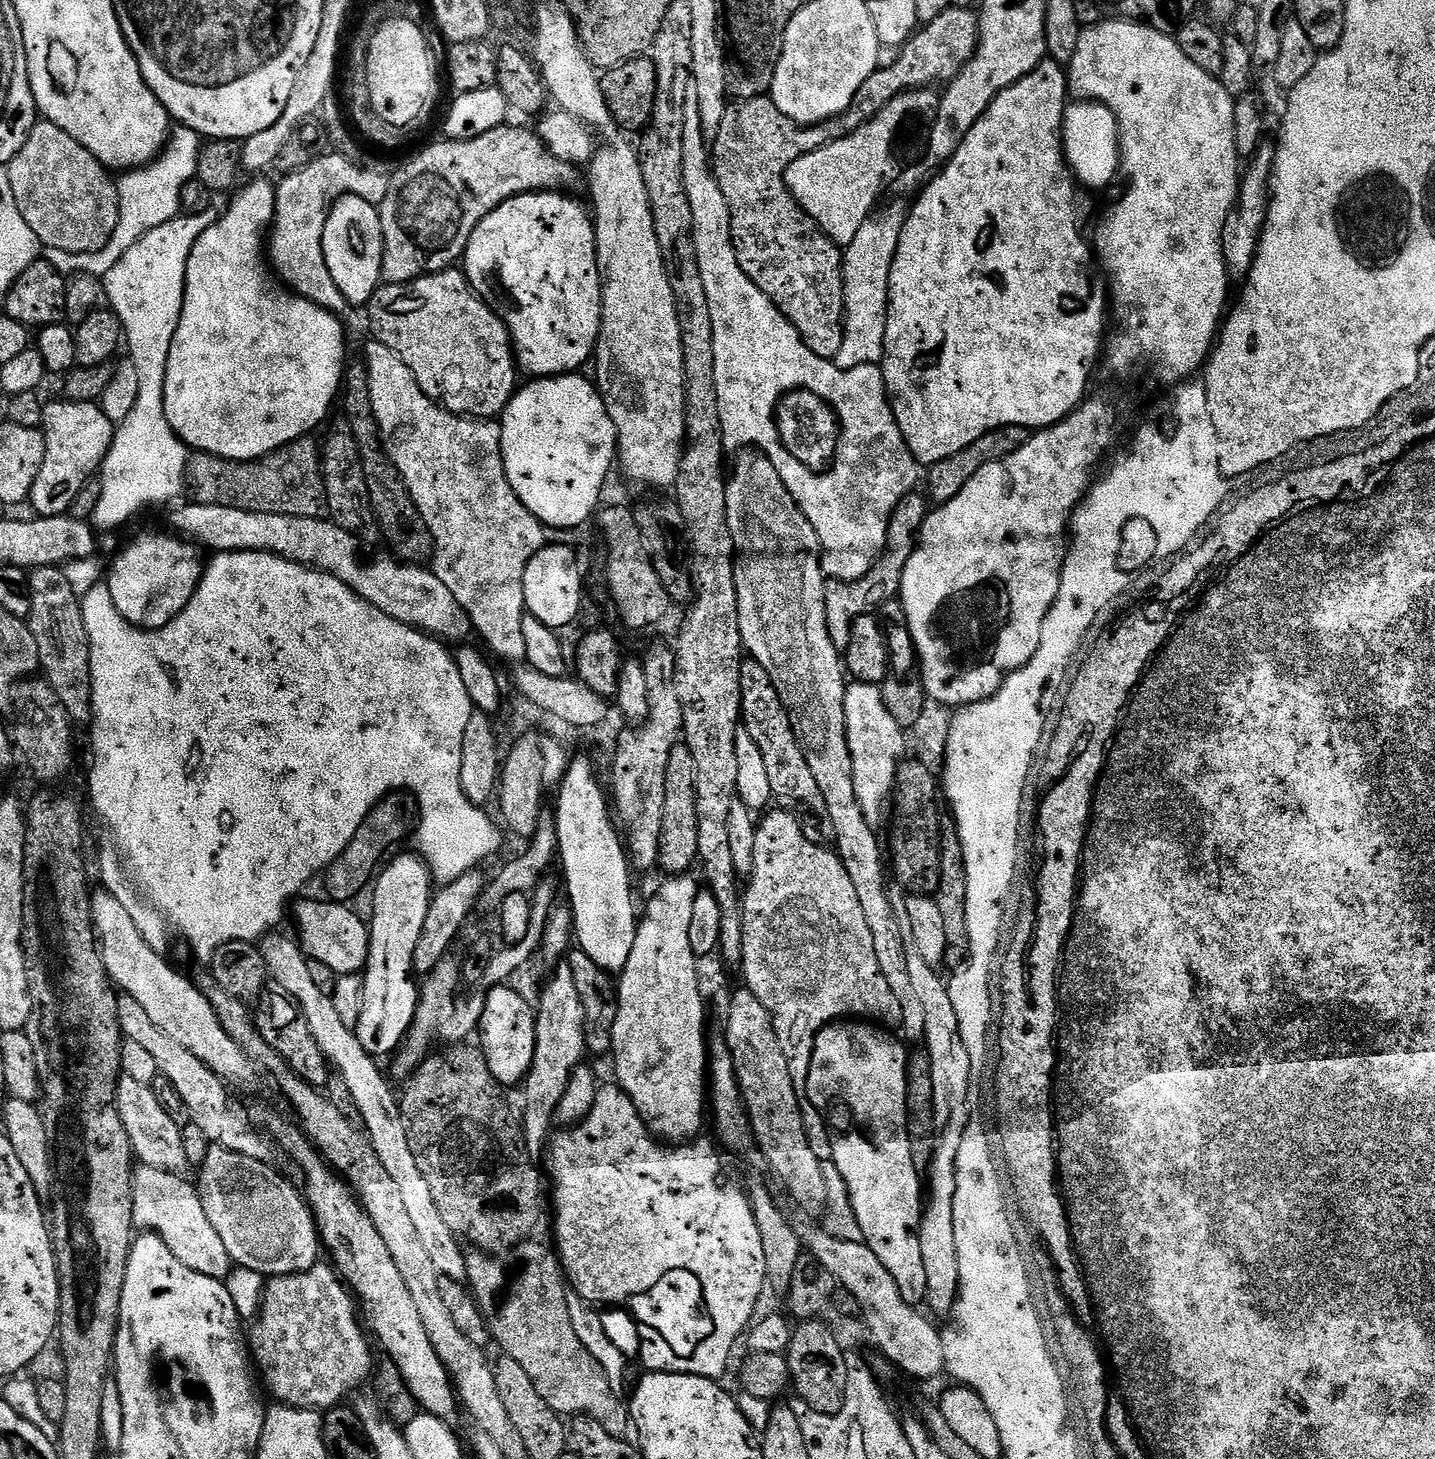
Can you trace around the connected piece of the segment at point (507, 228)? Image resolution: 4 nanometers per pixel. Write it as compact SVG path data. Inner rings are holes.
M528 192L524 196L515 196L502 206L498 206L474 230L470 238L468 248L462 257L462 271L472 284L472 289L483 300L487 300L500 317L504 319L504 325L512 336L516 362L521 369L529 372L529 377L543 378L546 376L562 376L575 373L587 359L594 356L596 340L600 336L600 319L602 318L602 288L600 286L600 263L596 257L596 225L589 209L584 208L576 200L571 200L571 195L564 192Z

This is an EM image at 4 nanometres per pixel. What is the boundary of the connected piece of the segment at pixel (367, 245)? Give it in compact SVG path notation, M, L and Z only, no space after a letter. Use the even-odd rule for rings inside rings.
M343 196L328 213L326 226L320 234L320 245L326 254L326 266L334 277L338 290L346 294L352 305L367 305L368 299L382 283L384 235L379 207L366 202L366 198Z

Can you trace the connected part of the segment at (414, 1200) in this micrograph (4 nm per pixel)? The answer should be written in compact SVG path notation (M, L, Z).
M269 934L263 937L258 944L262 958L266 958L266 966L268 967L271 983L279 991L287 992L293 1002L298 1005L300 1013L304 1015L306 1022L310 1026L310 1034L314 1034L314 1042L318 1042L318 1050L322 1050L324 1059L328 1061L333 1069L338 1070L339 1076L350 1089L350 1095L354 1098L354 1106L358 1106L358 1114L362 1121L363 1131L378 1154L378 1162L382 1162L382 1166L386 1166L386 1171L390 1173L390 1178L394 1178L394 1182L398 1182L398 1191L402 1193L406 1211L410 1214L412 1225L418 1230L418 1238L422 1241L428 1257L434 1262L434 1270L438 1270L441 1276L448 1277L451 1280L457 1282L465 1281L468 1277L468 1261L465 1253L463 1251L460 1253L459 1248L456 1246L456 1244L458 1245L457 1239L442 1222L442 1216L438 1214L437 1207L434 1206L434 1198L430 1195L430 1186L426 1182L426 1178L422 1178L422 1170L418 1170L418 1164L414 1162L414 1154L410 1154L410 1140L406 1138L406 1122L402 1122L400 1102L397 1093L392 1093L391 1086L393 1087L393 1085L390 1083L385 1069L383 1072L376 1065L379 1064L377 1057L370 1056L366 1054L366 1050L362 1050L362 1044L358 1042L355 1031L348 1028L346 1022L342 1022L338 1010L334 1010L334 1002L331 996L322 994L322 990L318 990L314 977L310 975L309 959L305 956L304 950L299 943L293 937L291 940L288 936L276 935L280 934Z

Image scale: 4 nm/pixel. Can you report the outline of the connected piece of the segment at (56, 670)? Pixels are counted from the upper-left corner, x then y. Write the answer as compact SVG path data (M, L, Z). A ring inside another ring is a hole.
M34 568L27 577L32 596L30 612L26 619L34 642L38 642L40 668L43 679L58 694L58 702L66 706L66 714L73 725L87 725L92 719L92 671L90 670L90 642L86 622L80 609L82 600L74 594L64 568Z

